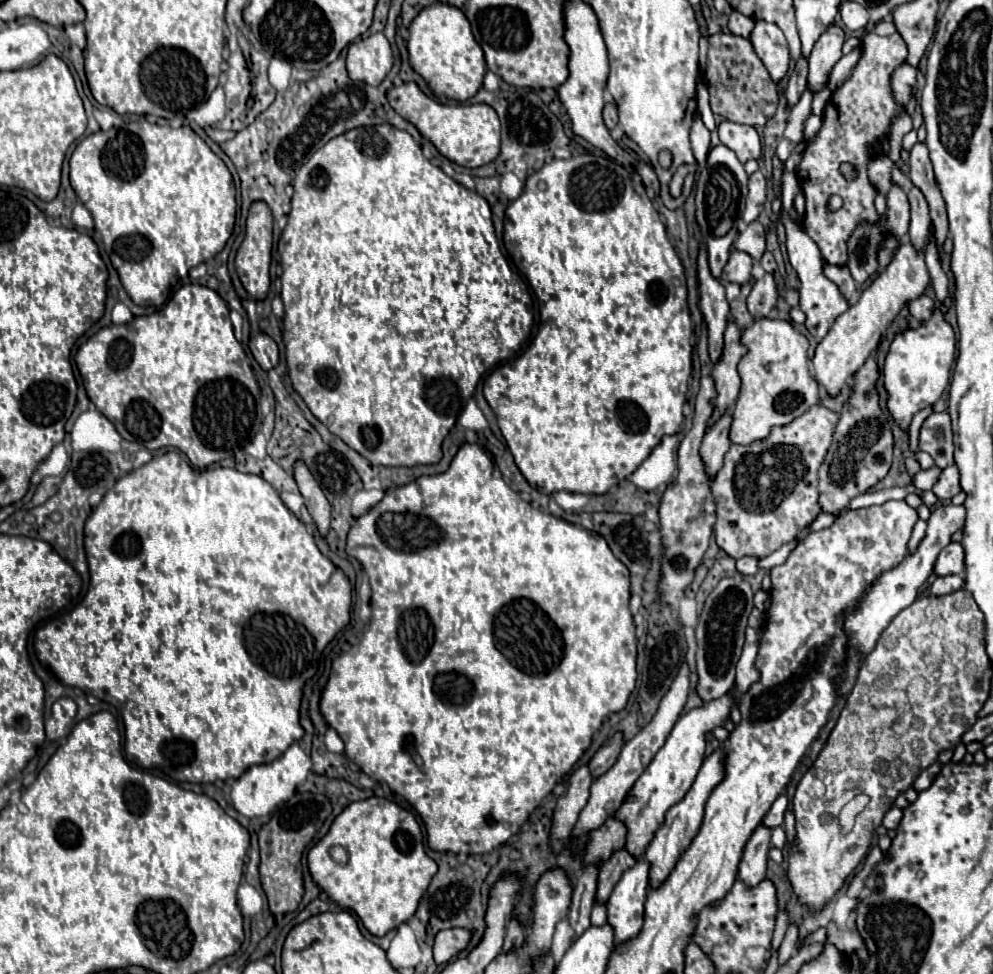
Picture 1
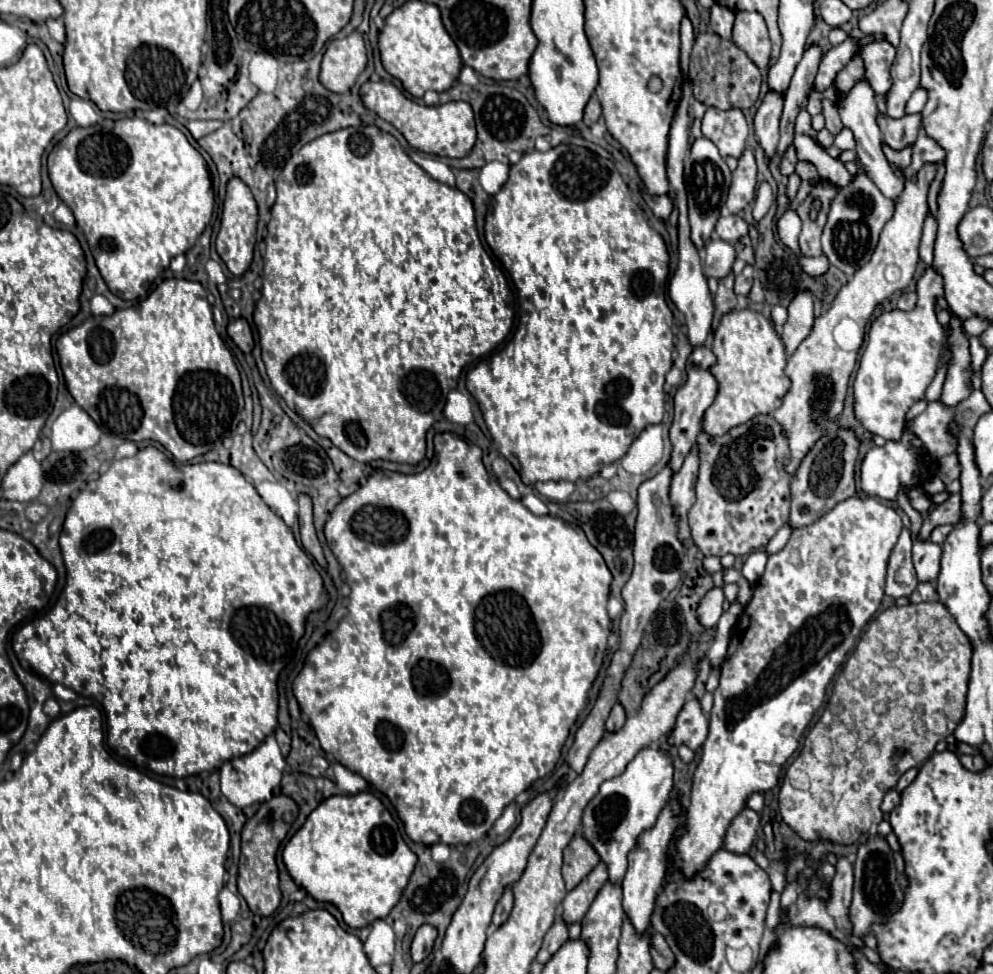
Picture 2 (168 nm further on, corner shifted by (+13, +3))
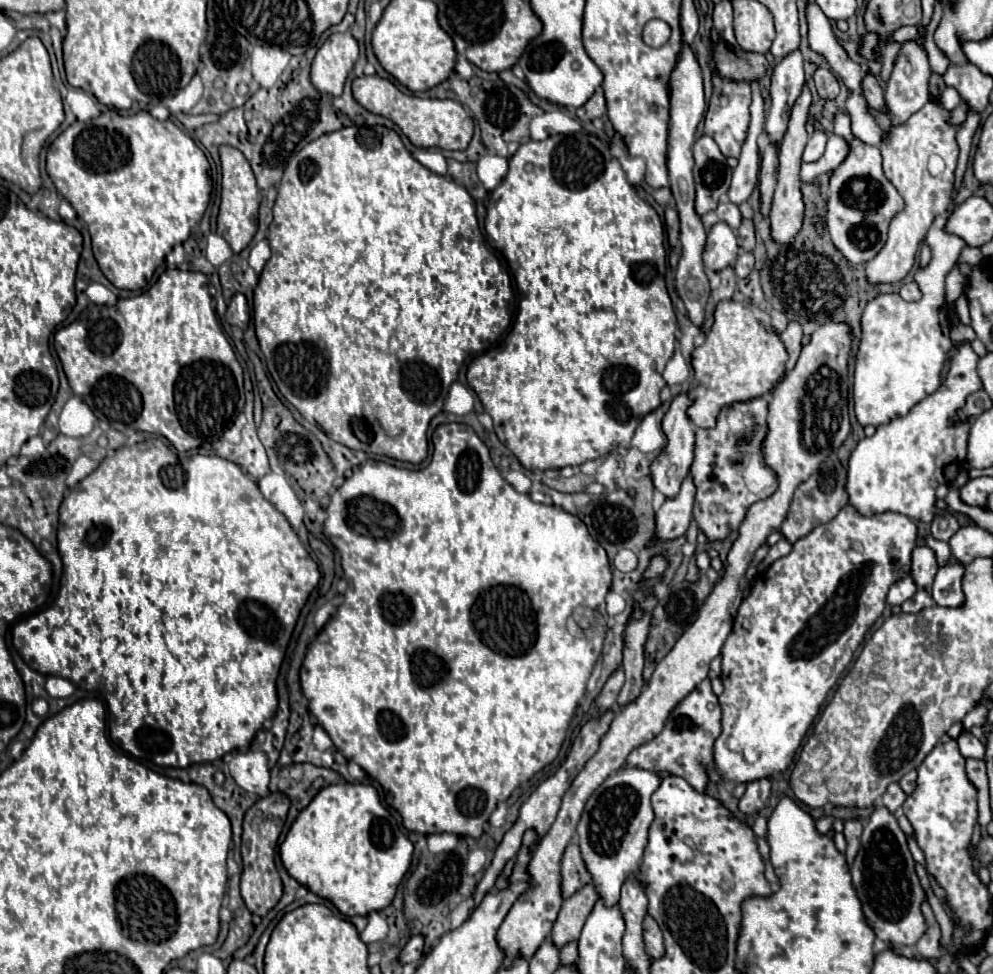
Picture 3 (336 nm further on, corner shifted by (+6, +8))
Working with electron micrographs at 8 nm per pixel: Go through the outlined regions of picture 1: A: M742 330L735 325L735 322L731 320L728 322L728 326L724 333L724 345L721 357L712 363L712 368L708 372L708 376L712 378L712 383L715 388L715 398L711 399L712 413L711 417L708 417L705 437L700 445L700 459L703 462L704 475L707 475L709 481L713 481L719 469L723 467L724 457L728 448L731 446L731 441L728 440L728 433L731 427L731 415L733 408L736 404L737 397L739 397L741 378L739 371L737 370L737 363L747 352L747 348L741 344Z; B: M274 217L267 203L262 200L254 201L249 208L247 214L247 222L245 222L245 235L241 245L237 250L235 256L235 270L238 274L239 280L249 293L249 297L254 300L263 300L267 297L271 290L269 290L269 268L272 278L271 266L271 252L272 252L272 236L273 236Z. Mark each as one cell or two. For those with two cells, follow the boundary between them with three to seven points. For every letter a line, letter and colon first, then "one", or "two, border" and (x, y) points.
A: two, border (729, 414), (724, 414), (706, 431)
B: one

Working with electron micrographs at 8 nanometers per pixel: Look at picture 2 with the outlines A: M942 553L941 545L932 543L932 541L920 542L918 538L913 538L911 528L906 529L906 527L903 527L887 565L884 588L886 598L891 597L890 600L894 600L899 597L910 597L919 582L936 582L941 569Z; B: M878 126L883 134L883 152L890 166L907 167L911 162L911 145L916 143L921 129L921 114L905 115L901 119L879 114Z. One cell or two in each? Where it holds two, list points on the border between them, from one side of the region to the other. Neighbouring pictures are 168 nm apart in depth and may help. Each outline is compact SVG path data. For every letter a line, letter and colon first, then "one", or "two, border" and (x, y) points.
A: two, border (913, 538), (911, 558), (913, 569), (919, 581)
B: two, border (884, 143), (895, 149), (910, 146)

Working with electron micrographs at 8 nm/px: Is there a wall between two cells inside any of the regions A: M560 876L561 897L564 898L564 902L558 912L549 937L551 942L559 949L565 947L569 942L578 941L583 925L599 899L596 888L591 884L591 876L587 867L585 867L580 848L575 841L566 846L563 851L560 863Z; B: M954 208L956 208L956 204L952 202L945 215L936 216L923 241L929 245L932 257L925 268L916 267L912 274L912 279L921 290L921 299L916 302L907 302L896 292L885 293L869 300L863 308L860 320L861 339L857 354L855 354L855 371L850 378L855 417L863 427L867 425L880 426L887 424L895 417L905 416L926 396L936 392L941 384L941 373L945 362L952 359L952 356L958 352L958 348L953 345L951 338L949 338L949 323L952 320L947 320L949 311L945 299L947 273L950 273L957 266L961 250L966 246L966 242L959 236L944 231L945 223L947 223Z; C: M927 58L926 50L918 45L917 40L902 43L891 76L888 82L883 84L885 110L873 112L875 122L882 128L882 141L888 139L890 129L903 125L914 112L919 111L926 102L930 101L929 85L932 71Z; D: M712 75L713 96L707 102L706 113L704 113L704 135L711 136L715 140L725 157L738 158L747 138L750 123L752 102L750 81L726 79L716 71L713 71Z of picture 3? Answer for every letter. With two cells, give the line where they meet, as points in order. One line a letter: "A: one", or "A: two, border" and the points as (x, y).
A: two, border (590, 883), (583, 885), (564, 899)
B: one
C: one
D: one

